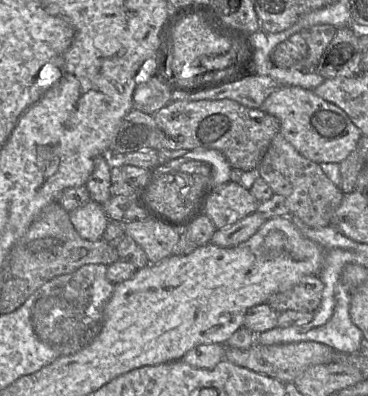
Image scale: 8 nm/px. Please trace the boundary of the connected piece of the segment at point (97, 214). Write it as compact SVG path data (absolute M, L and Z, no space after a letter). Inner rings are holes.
M92 199L69 212L69 219L80 237L88 241L100 240L109 223L103 206Z

